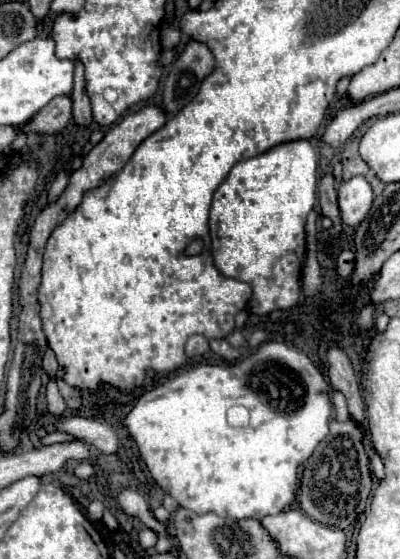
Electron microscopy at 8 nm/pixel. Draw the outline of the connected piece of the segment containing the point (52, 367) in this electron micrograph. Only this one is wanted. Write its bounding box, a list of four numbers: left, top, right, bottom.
[42,348,58,380]

